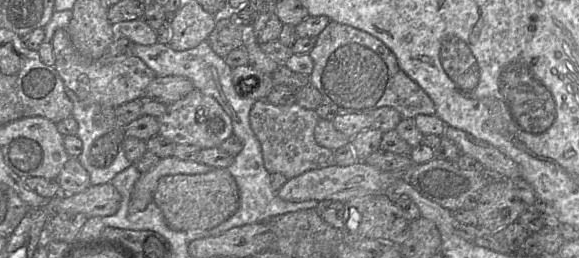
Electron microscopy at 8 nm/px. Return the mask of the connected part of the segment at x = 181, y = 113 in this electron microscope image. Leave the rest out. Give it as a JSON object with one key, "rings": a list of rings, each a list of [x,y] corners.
{"rings":[[[194,89],[182,99],[171,103],[158,117],[159,134],[176,144],[195,145],[202,149],[218,147],[233,134],[232,121],[221,105],[212,97]]]}

